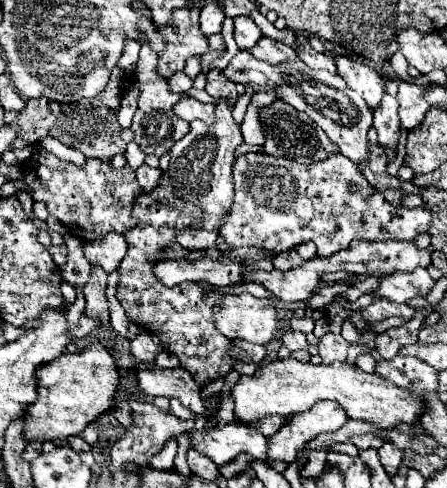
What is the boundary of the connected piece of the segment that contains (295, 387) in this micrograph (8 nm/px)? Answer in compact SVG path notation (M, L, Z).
M288 357L276 359L272 363L262 363L254 375L240 375L236 385L230 389L230 397L234 401L234 415L242 423L256 423L268 415L284 417L290 413L308 411L324 399L340 403L350 419L372 421L382 429L392 429L400 421L414 423L422 413L420 397L396 387L392 381L376 373L370 375L354 365L340 361L332 365L312 365Z

